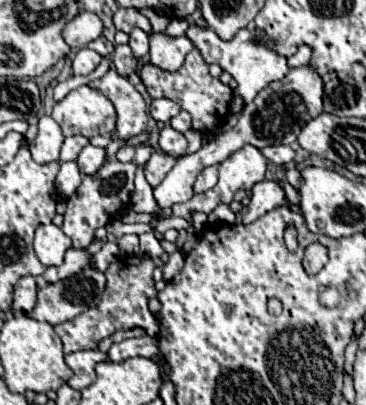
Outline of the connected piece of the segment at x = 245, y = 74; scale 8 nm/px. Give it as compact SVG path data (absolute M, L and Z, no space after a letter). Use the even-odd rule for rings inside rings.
M189 26L187 30L187 38L195 44L195 48L199 48L201 56L205 58L207 64L219 64L225 72L229 72L235 82L235 94L243 98L245 104L251 104L251 100L263 90L267 88L267 84L283 80L283 76L289 72L287 66L287 58L279 56L273 48L273 44L263 36L263 32L259 32L257 28L243 28L237 32L237 36L233 40L221 40L213 30L203 30L199 26Z

